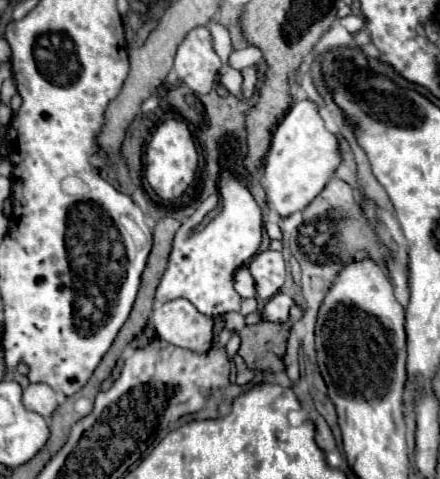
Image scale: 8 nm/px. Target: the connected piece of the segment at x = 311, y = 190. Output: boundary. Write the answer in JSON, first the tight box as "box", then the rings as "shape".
{"box":[264,99,342,217],"shape":[[[310,99],[296,101],[272,137],[264,175],[268,179],[268,205],[282,217],[304,209],[342,163],[338,137],[326,129],[318,111],[318,105]]]}

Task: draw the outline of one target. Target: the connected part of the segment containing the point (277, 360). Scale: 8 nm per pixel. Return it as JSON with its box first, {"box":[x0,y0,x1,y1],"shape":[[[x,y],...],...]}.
{"box":[238,319,296,373],"shape":[[[288,319],[288,323],[276,325],[276,323],[258,323],[258,325],[246,325],[240,331],[240,349],[238,355],[244,359],[244,363],[254,371],[272,371],[282,373],[284,371],[284,351],[286,351],[286,339],[288,331],[296,319]]]}

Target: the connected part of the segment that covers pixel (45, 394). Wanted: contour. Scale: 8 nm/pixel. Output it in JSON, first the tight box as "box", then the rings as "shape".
{"box":[22,383,58,419],"shape":[[[40,383],[28,385],[28,387],[24,389],[22,401],[24,401],[24,407],[26,407],[28,411],[34,411],[34,413],[42,415],[44,419],[50,419],[50,415],[52,415],[52,413],[56,411],[56,407],[58,407],[54,391],[52,391],[48,385],[40,385]]]}

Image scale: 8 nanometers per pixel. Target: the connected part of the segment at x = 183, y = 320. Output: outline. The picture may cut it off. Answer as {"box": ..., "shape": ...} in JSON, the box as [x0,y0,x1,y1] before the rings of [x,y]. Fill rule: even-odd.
{"box":[152,299,210,351],"shape":[[[172,299],[152,311],[156,333],[172,343],[192,351],[204,351],[210,343],[210,319],[200,315],[188,299]]]}

